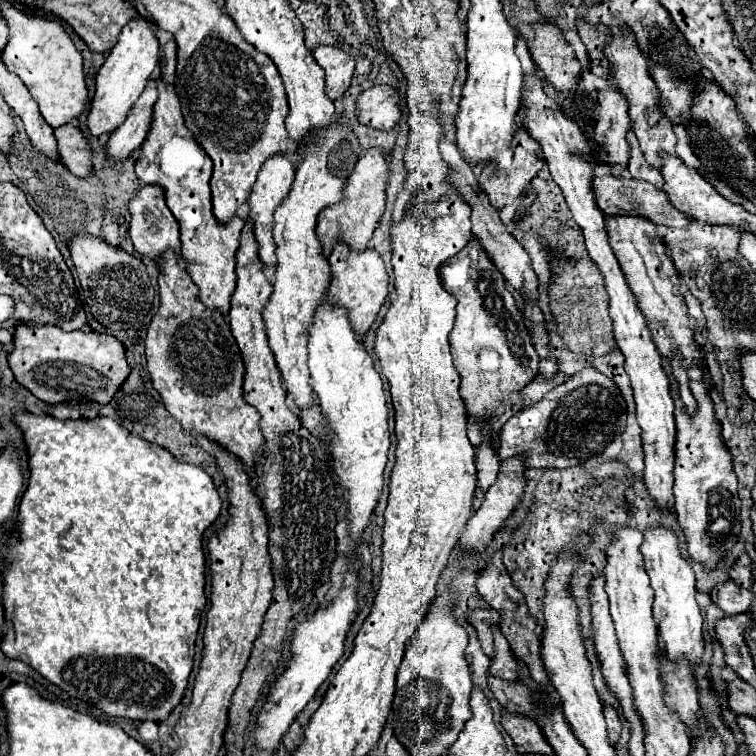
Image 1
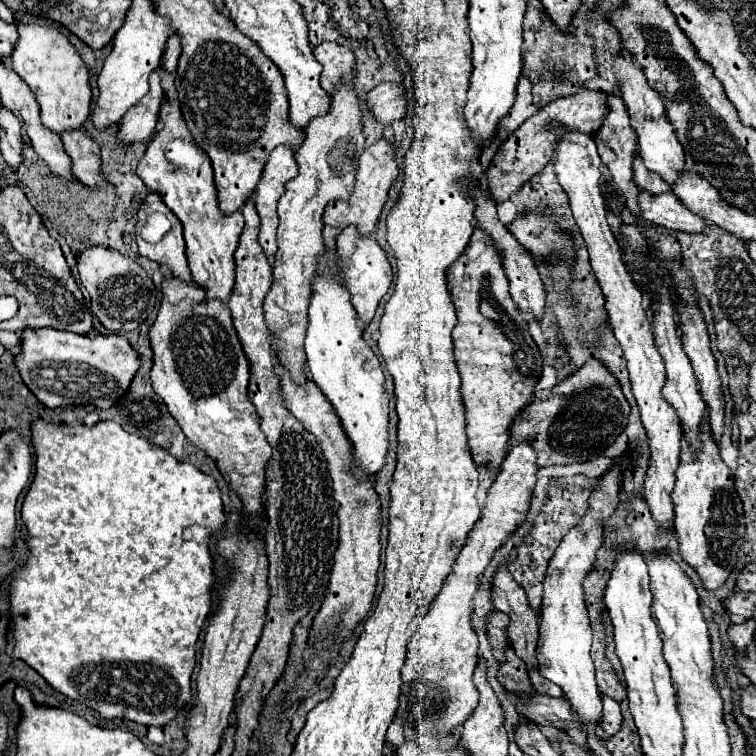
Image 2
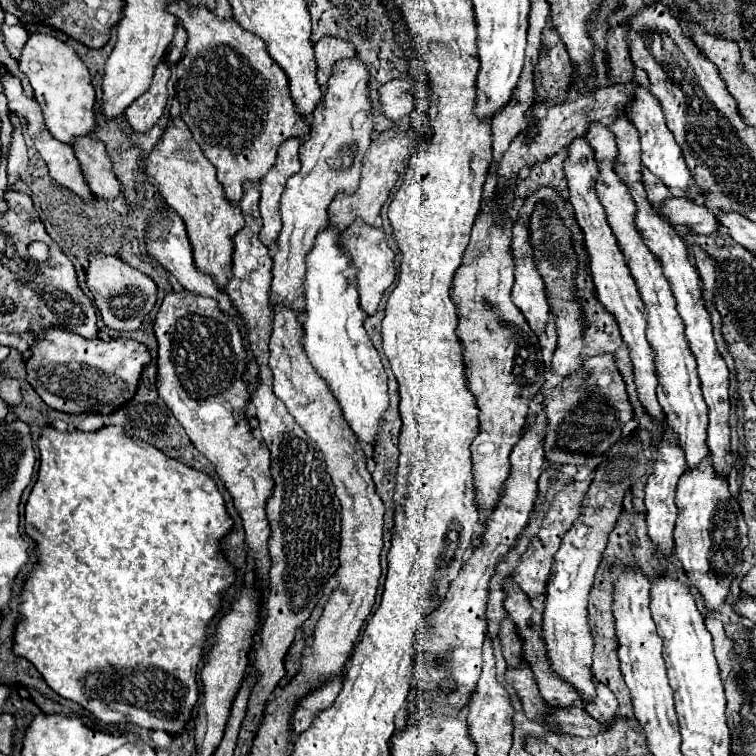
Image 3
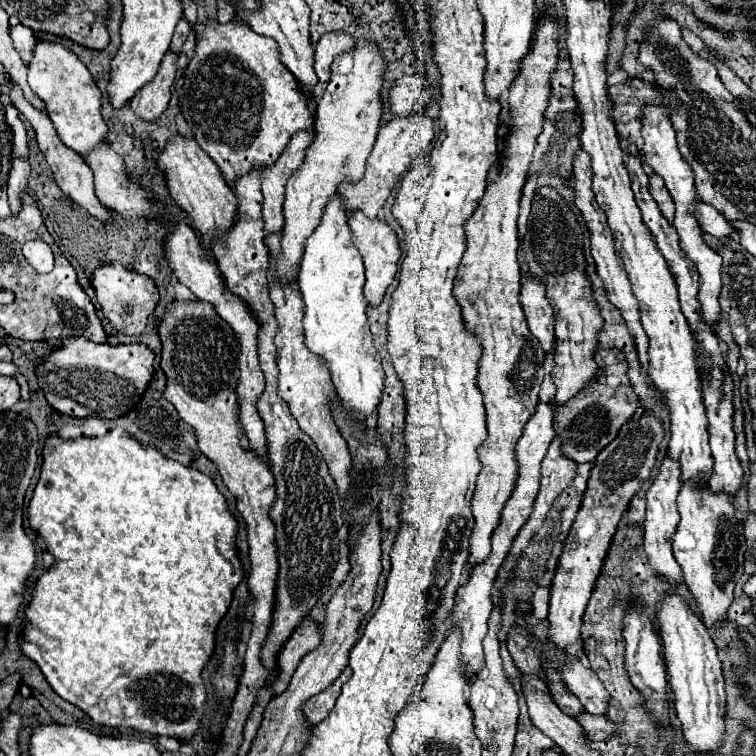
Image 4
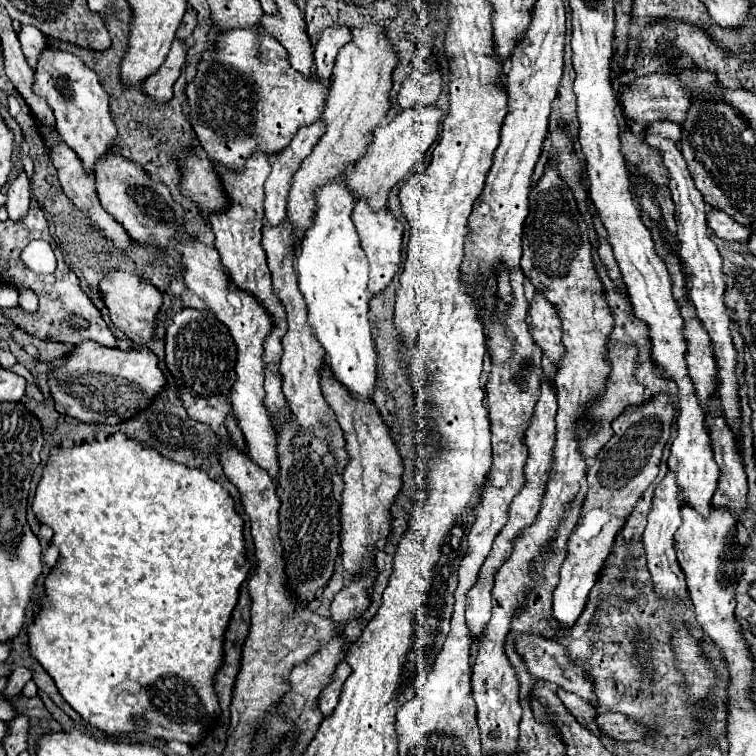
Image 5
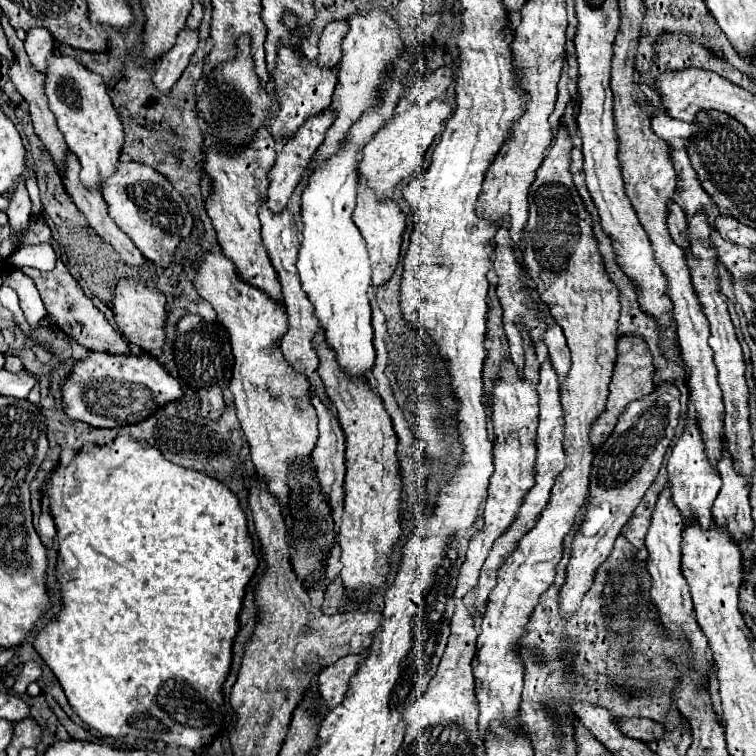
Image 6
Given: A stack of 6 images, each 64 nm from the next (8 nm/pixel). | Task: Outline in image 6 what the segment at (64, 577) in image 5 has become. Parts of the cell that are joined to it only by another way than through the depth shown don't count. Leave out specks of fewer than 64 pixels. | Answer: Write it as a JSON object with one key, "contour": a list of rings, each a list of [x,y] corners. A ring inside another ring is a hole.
{"contour":[[[118,436],[114,444],[98,446],[92,452],[78,452],[74,462],[66,468],[56,468],[42,492],[50,498],[50,512],[54,516],[58,528],[58,566],[56,576],[62,584],[62,610],[60,614],[36,636],[34,648],[42,656],[42,660],[50,666],[50,670],[60,680],[64,694],[74,708],[74,712],[108,738],[144,738],[152,742],[166,742],[168,746],[182,746],[194,752],[200,752],[208,744],[212,744],[212,726],[214,734],[220,728],[226,728],[228,718],[232,714],[224,706],[222,684],[226,682],[232,666],[232,646],[240,632],[240,610],[246,594],[246,586],[258,570],[258,558],[252,546],[252,538],[248,534],[246,514],[240,506],[238,496],[218,480],[194,470],[186,470],[178,464],[172,464],[162,456],[160,450],[152,446],[142,446],[130,436]]]}

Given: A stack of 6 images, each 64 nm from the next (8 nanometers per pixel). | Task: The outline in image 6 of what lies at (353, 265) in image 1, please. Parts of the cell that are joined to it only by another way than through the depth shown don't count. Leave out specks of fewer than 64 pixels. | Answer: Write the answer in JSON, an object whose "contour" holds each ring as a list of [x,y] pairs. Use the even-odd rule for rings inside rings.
{"contour":[[[362,184],[362,188],[358,190],[358,202],[356,202],[352,220],[358,226],[358,230],[362,232],[366,246],[368,246],[368,254],[372,260],[372,284],[380,286],[392,276],[392,272],[398,264],[406,214],[402,212],[398,202],[394,202],[392,198],[378,198],[376,192],[372,192],[372,188]]]}

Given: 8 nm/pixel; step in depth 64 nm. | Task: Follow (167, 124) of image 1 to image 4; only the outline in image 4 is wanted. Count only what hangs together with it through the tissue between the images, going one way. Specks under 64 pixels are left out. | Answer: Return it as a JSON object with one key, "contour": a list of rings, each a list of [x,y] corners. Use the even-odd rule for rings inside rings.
{"contour":[[[182,136],[168,140],[164,152],[158,158],[158,166],[166,174],[170,196],[176,200],[178,206],[182,206],[190,214],[196,232],[208,234],[212,238],[218,232],[224,232],[228,224],[232,224],[238,200],[228,188],[220,168],[214,164],[212,158],[208,158],[208,154],[202,152],[196,140],[186,140]]]}

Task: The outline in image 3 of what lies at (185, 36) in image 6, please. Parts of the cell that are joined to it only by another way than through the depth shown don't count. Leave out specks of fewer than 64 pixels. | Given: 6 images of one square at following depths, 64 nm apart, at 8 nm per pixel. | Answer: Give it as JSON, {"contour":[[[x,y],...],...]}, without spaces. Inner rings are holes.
{"contour":[[[162,60],[162,64],[156,66],[156,74],[152,78],[152,86],[144,96],[134,100],[126,108],[126,120],[132,124],[138,132],[148,132],[164,114],[164,108],[168,104],[168,80],[170,80],[170,64]]]}

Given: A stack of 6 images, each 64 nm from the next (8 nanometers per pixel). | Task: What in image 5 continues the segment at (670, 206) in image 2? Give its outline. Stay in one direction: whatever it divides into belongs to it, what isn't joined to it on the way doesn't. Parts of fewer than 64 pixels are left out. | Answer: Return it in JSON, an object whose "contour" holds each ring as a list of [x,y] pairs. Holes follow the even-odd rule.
{"contour":[[[712,210],[708,214],[708,226],[714,230],[714,234],[728,242],[748,242],[748,236],[752,236],[750,228],[736,224],[728,214],[720,210]]]}

